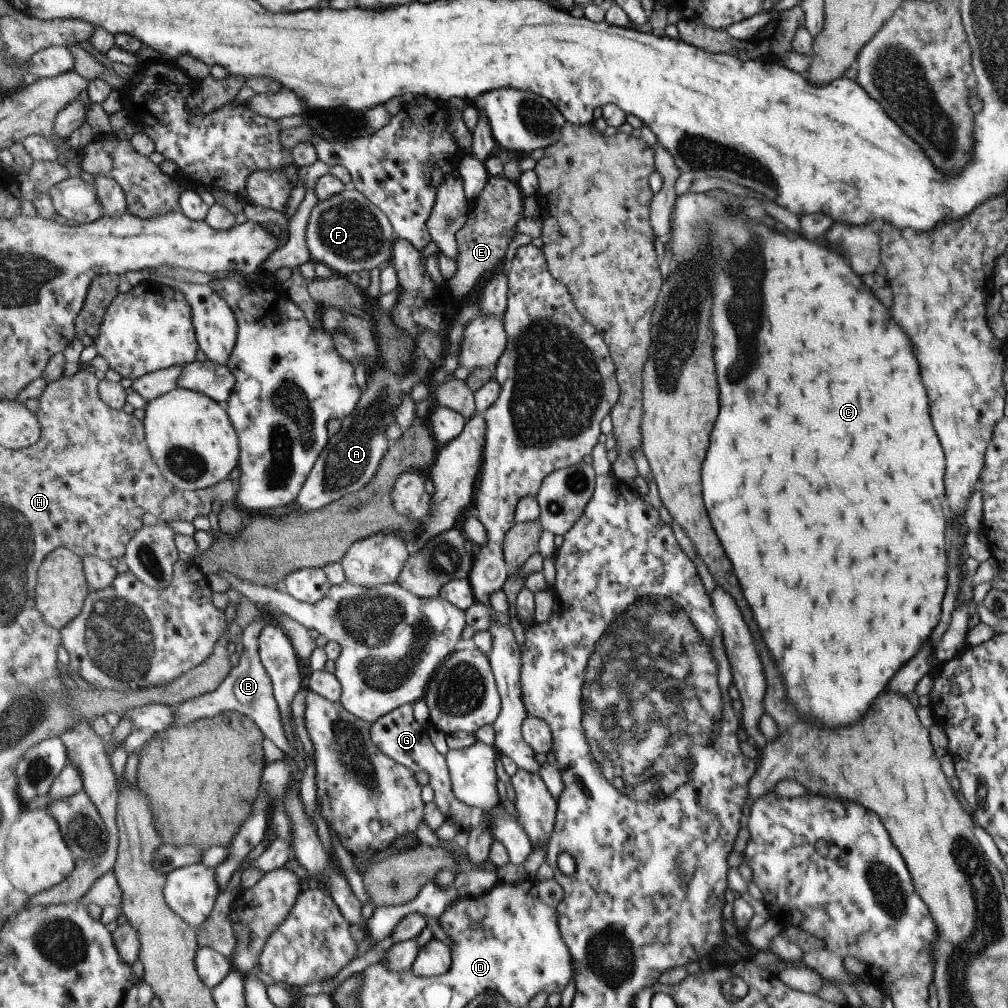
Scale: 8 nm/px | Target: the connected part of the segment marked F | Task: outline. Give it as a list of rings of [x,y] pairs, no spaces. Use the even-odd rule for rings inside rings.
[[[352,186],[341,194],[317,202],[317,206],[314,207],[308,222],[306,239],[314,263],[323,263],[334,274],[349,278],[351,273],[369,271],[373,268],[381,269],[385,262],[389,264],[394,255],[397,234],[387,214]]]

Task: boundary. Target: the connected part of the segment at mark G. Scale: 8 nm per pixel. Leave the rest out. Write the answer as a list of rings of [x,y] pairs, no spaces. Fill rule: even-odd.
[[[404,704],[387,716],[381,717],[377,722],[372,723],[371,734],[372,741],[388,757],[394,758],[399,764],[405,765],[415,772],[426,772],[430,778],[429,786],[433,788],[435,794],[434,802],[445,816],[445,821],[449,825],[451,824],[456,832],[471,832],[476,822],[478,811],[472,806],[461,802],[455,794],[448,760],[431,742],[431,736],[427,732],[426,725],[422,725],[417,720],[414,713],[414,704]]]

